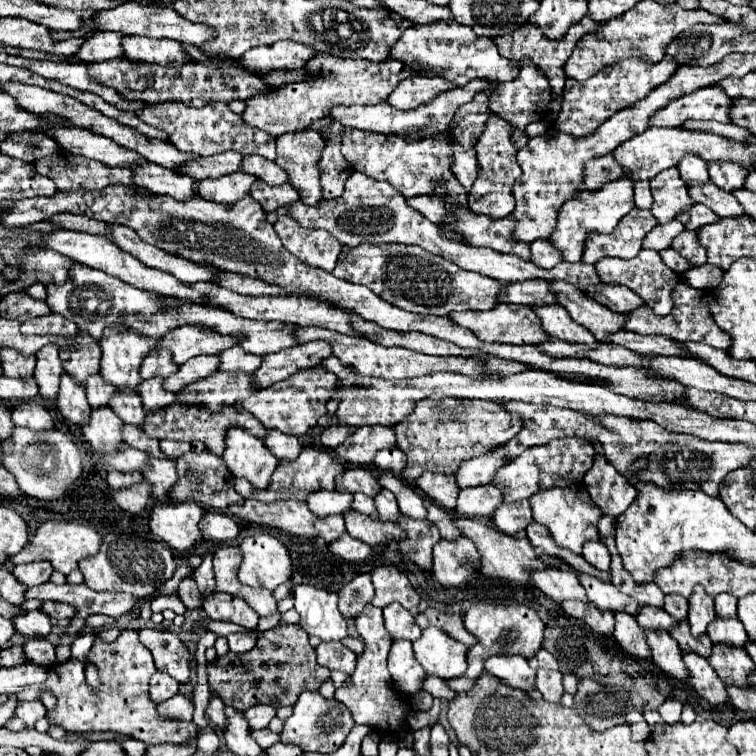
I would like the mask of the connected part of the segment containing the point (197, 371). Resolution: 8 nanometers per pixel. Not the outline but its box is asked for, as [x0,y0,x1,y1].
[164,356,220,392]

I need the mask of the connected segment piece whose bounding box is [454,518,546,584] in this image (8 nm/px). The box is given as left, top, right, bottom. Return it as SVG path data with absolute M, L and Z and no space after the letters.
M454 518L454 524L462 530L462 534L466 538L470 538L476 544L476 548L480 552L480 562L482 562L480 570L482 570L484 576L510 580L510 582L518 582L518 584L530 584L530 578L536 570L546 570L546 564L534 552L528 538L518 540L518 538L512 538L512 536L500 534L500 530L486 526L484 522L478 522L478 520L472 520L472 518Z

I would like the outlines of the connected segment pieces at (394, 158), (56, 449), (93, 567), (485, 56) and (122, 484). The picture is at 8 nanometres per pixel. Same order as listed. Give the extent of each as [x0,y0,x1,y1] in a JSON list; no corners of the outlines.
[[342,128,468,206],[2,428,82,500],[80,534,176,600],[392,22,520,86],[106,470,144,490]]

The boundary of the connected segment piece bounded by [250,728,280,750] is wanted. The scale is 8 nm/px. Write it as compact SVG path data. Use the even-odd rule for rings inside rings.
M268 728L252 730L252 732L250 732L250 736L260 744L260 748L262 748L262 750L266 750L268 746L272 746L272 744L276 744L276 742L280 740L280 736L278 736L278 734L274 734L274 732L270 732Z

